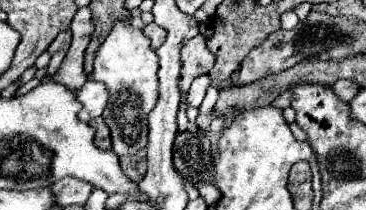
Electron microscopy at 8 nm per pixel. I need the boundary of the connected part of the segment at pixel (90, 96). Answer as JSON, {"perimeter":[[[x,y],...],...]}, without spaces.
{"perimeter":[[[86,80],[86,84],[76,90],[76,100],[82,104],[80,120],[90,122],[90,120],[102,116],[102,112],[106,108],[106,102],[108,102],[106,86],[96,80]]]}

